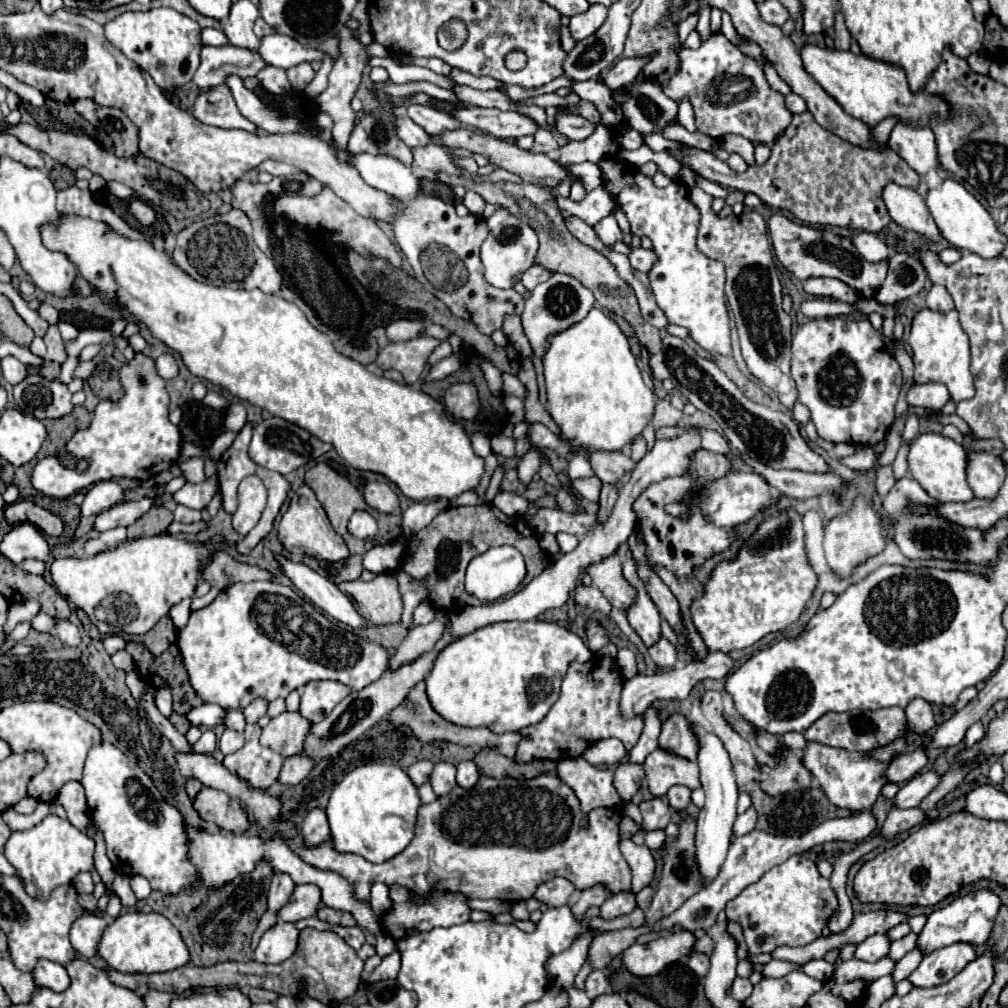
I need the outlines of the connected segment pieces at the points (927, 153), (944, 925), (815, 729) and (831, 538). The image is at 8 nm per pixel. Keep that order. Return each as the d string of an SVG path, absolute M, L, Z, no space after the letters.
M898 122L890 134L888 146L920 176L940 168L936 136L930 128L912 128Z
M980 888L974 892L968 892L964 896L958 896L948 906L938 908L930 914L924 930L918 938L918 948L922 948L924 954L930 954L936 948L954 944L954 942L968 942L968 944L984 944L990 938L994 918L1000 908L1000 896L990 888Z
M880 708L880 710L852 710L852 712L828 712L820 720L816 720L806 732L806 740L814 740L820 744L844 748L844 750L872 750L878 746L884 746L902 734L906 734L906 716L902 708Z
M862 498L856 500L854 508L840 518L834 518L826 528L824 528L824 550L826 550L826 560L828 566L838 572L838 576L850 576L852 570L864 562L866 558L878 554L884 550L884 534L878 522L878 516L872 508L866 506Z

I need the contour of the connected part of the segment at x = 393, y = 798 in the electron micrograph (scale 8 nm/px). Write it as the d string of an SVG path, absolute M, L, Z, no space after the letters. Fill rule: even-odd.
M362 764L354 768L334 788L326 806L334 848L338 852L360 854L370 862L390 860L412 842L420 804L418 788L400 766Z

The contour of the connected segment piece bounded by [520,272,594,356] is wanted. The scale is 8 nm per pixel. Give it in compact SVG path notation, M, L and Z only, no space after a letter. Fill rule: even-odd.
M554 272L546 282L538 284L532 290L530 298L526 300L526 308L520 316L524 332L526 332L532 348L534 348L534 354L542 356L546 352L546 336L554 334L554 332L560 332L560 330L566 330L574 322L582 320L592 306L594 306L592 292L588 288L584 288L574 276Z

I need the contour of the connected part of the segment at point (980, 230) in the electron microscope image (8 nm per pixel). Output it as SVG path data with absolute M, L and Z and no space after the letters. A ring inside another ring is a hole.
M946 178L942 186L928 190L926 206L930 208L930 214L934 216L942 236L956 248L964 248L968 252L974 252L982 258L994 258L1000 256L1000 252L1006 246L1006 236L998 232L992 216L988 210L958 182L952 178Z

